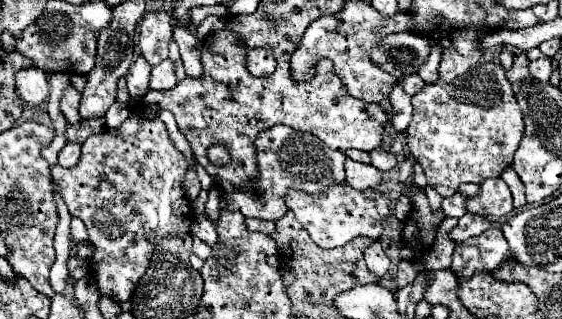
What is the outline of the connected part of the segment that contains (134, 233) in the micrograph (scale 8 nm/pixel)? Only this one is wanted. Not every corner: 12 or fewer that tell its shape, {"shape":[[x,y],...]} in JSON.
{"shape":[[137,106],[51,178],[93,242],[103,296],[129,300],[193,222],[185,156]]}

